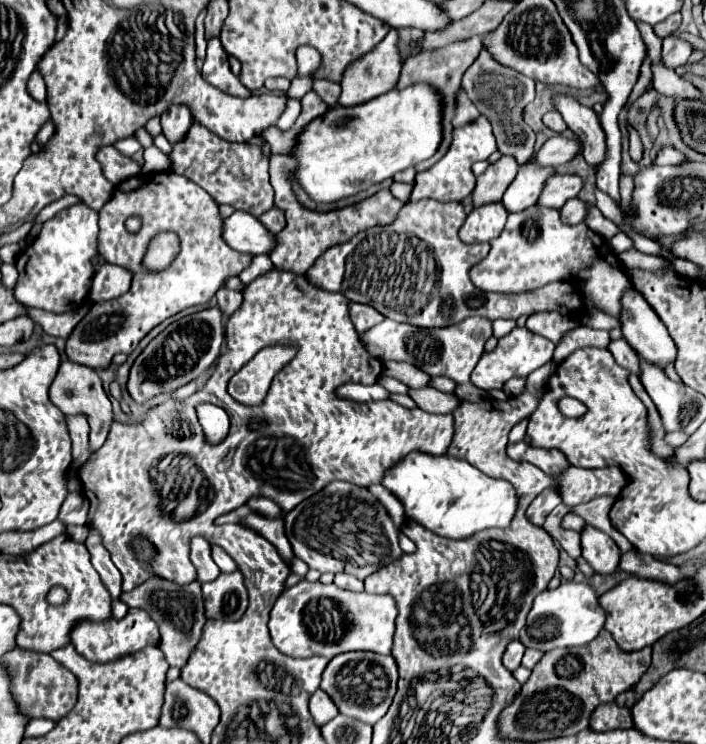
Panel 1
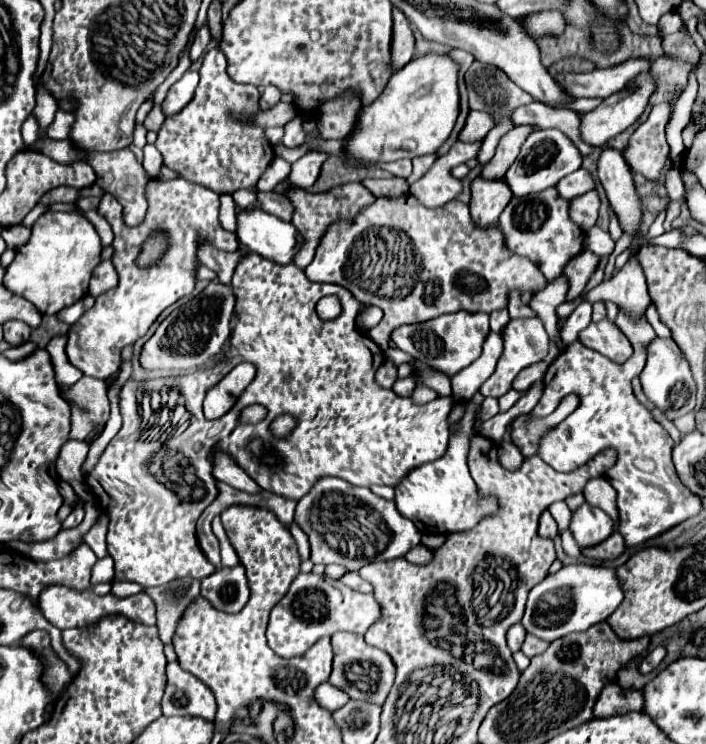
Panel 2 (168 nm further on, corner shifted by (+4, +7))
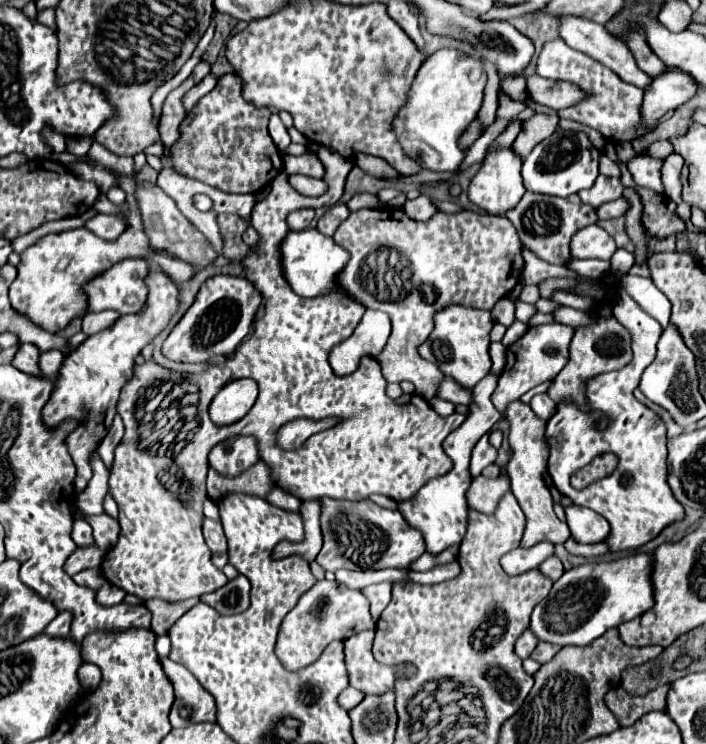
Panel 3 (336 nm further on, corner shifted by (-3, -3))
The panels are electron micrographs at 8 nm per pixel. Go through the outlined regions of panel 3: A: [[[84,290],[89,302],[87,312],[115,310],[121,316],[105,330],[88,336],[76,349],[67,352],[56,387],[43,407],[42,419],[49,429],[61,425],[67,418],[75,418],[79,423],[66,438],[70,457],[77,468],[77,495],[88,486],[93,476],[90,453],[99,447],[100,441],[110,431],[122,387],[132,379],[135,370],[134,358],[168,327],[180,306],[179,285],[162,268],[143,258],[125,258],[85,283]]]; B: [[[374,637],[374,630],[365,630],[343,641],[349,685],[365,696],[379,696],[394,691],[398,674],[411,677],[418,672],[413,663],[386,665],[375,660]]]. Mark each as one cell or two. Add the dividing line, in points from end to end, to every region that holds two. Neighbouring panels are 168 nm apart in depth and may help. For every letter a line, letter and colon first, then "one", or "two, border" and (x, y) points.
A: two, border (150, 264), (144, 276), (147, 288), (144, 305), (134, 313), (124, 313), (121, 315)
B: one

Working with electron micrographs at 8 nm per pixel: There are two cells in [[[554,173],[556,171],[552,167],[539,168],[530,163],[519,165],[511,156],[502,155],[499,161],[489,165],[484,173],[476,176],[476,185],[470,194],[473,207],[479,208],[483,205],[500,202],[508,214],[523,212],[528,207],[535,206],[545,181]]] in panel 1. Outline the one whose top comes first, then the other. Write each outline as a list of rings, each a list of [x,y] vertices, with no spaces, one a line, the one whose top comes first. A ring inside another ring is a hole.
[[[502,155],[499,161],[476,176],[476,185],[470,194],[473,207],[479,208],[502,201],[505,190],[517,175],[519,166],[511,156]]]
[[[530,163],[520,165],[515,179],[505,190],[500,203],[508,214],[523,212],[528,207],[535,206],[545,181],[554,173],[556,171],[552,167],[539,168]]]

